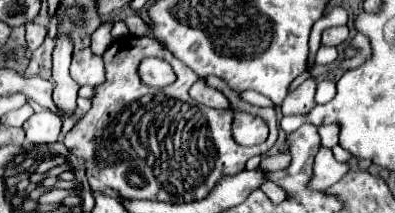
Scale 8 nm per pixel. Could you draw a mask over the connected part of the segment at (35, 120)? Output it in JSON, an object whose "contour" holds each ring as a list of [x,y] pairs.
{"contour":[[[52,111],[34,113],[26,123],[24,131],[28,135],[28,141],[34,145],[42,143],[56,143],[58,135],[62,131],[62,119]]]}

